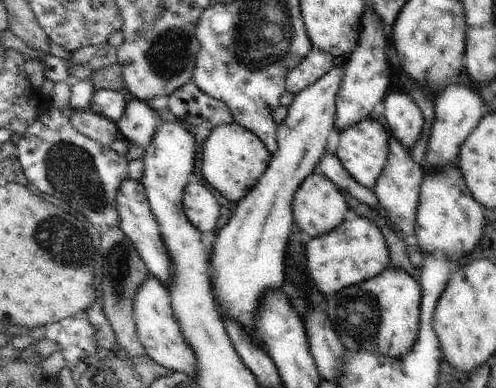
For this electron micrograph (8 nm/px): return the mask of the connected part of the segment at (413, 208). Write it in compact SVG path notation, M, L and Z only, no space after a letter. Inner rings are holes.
M391 135L388 141L389 151L385 167L374 185L374 194L384 209L384 213L398 227L399 235L411 241L414 235L417 206L424 178L424 169L415 163L407 149L395 136Z

